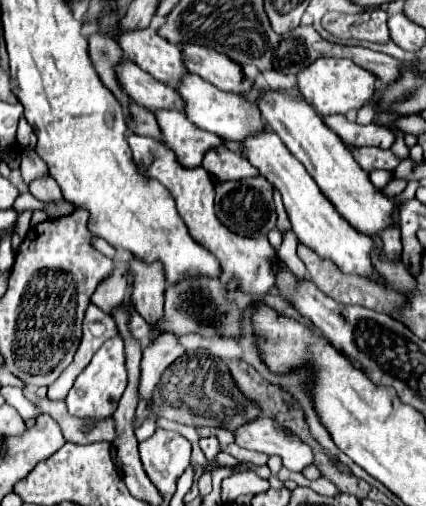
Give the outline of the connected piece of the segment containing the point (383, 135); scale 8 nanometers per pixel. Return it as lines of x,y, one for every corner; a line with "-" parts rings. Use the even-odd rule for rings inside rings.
327,116
323,122
337,134
347,146
379,146
390,149
395,141
395,135
379,124
361,126
357,122
345,120
345,116

